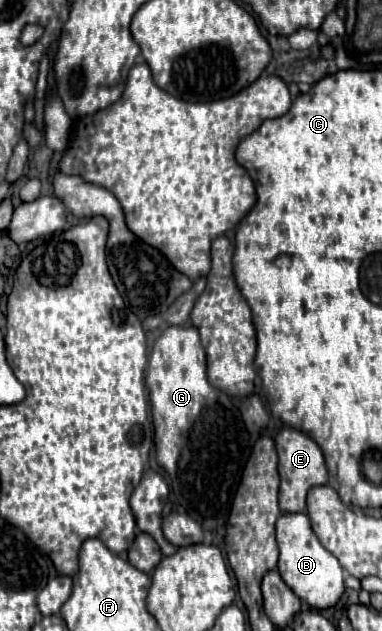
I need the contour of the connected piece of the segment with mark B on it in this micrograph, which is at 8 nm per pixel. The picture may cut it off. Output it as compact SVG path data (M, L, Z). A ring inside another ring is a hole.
M297 512L297 514L283 514L277 520L277 544L279 544L279 572L287 586L301 598L305 600L311 608L323 610L333 606L343 590L343 568L339 560L319 542L315 532L311 530L311 520L307 514Z

